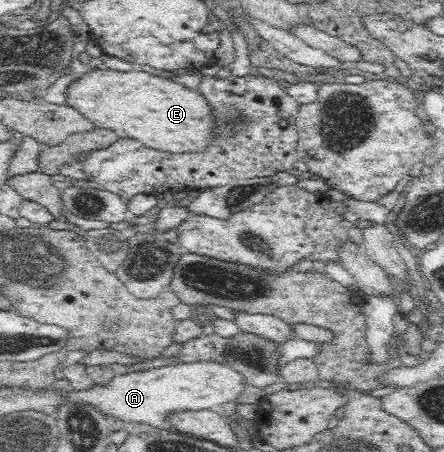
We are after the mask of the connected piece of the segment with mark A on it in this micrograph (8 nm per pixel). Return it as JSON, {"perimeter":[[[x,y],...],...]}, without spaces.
{"perimeter":[[[196,360],[192,363],[164,365],[163,367],[156,367],[146,369],[144,371],[134,371],[126,375],[114,375],[108,387],[92,386],[91,389],[83,391],[76,391],[72,388],[64,390],[70,391],[70,396],[76,400],[84,400],[94,404],[105,415],[118,417],[124,421],[126,425],[145,426],[150,425],[152,431],[165,428],[163,423],[163,415],[168,410],[218,410],[221,406],[230,401],[235,402],[244,387],[246,387],[246,376],[239,373],[232,364],[228,362],[218,362],[218,360]]]}

